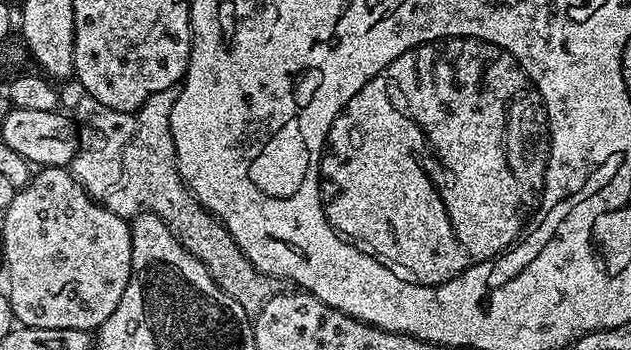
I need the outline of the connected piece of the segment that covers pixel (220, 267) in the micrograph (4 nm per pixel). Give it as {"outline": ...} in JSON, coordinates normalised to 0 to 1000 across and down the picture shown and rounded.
{"outline":[[[281,254],[247,263],[241,274],[235,274],[235,286],[228,286],[228,297],[216,317],[212,326],[214,374],[209,377],[208,394],[195,429],[192,529],[165,566],[165,583],[179,611],[217,617],[227,606],[236,606],[246,611],[249,623],[261,629],[269,660],[285,686],[285,697],[292,711],[304,731],[311,731],[311,743],[317,743],[317,754],[323,754],[323,766],[330,766],[339,809],[361,846],[368,846],[368,857],[374,857],[374,869],[380,869],[380,880],[387,880],[390,897],[401,903],[407,897],[410,880],[425,857],[431,857],[431,846],[461,837],[463,811],[455,794],[433,794],[407,771],[390,740],[387,720],[374,697],[374,686],[368,686],[358,643],[353,634],[347,634],[333,603],[322,594],[307,569],[307,557],[301,551],[301,534],[290,520],[282,489],[279,423],[276,420],[273,377],[269,374],[273,297],[279,286],[281,271]]]}

